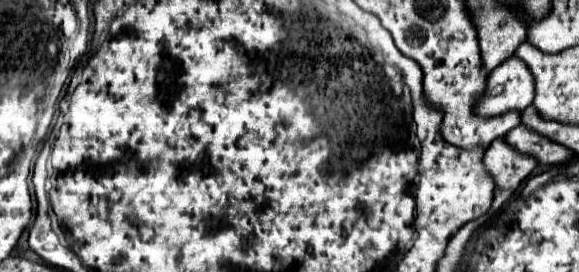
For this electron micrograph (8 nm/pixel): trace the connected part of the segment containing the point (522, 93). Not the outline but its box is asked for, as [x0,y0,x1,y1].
[476,55,534,117]

